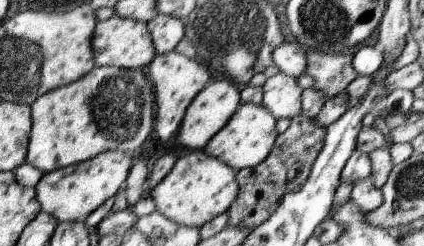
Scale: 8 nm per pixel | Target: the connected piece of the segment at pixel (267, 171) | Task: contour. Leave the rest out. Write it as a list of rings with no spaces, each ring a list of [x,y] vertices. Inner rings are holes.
[[[304,114],[294,116],[290,126],[279,133],[272,152],[268,154],[264,162],[254,168],[243,168],[237,171],[236,181],[240,192],[236,202],[226,212],[227,227],[254,230],[274,214],[285,194],[298,192],[306,184],[312,172],[312,165],[324,146],[326,133],[327,128],[319,126]]]

